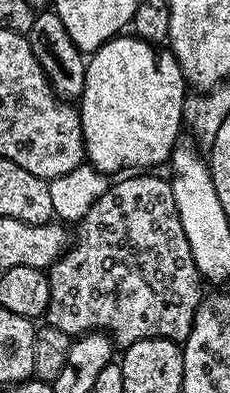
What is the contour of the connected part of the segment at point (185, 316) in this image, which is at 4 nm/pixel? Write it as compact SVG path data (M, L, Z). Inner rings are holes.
M143 172L140 178L131 178L135 176L123 176L118 179L119 183L115 183L108 187L108 190L105 196L101 196L101 200L97 200L97 204L93 204L93 208L89 208L89 212L83 217L82 222L78 223L77 230L79 230L79 239L74 239L73 245L68 249L67 253L63 255L62 258L59 258L57 261L53 263L53 265L49 268L49 277L51 279L51 299L49 300L49 308L47 309L47 313L45 315L46 325L52 326L53 328L61 328L61 332L65 332L66 334L70 334L72 336L82 336L84 334L89 334L92 332L106 332L120 347L126 348L132 346L134 342L137 340L141 340L142 338L167 338L170 342L184 343L189 336L189 332L193 328L193 320L195 319L195 313L197 312L197 308L199 307L200 302L203 301L205 297L205 289L203 290L204 283L200 281L197 277L193 254L190 252L189 241L185 238L185 231L181 226L181 218L178 216L177 206L174 204L173 192L171 191L171 183L167 178L154 178L154 173L151 172Z

